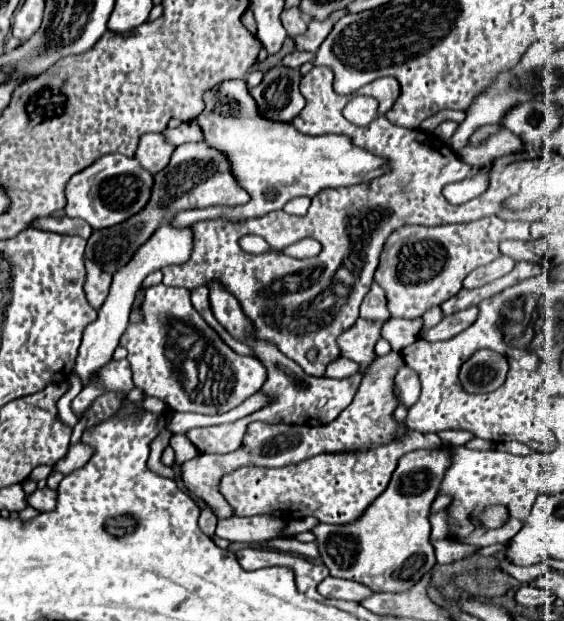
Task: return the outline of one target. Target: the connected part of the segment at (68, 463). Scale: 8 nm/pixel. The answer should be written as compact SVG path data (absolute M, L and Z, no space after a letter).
M84 443L70 445L68 455L54 465L54 471L62 473L62 475L70 475L72 471L84 467L84 463L88 463L90 457L92 457L92 449L88 445L84 445Z

